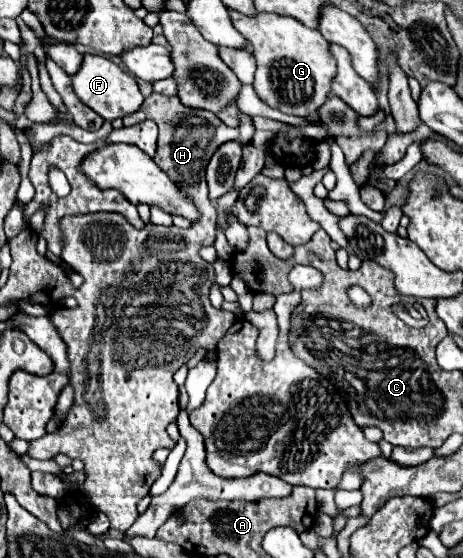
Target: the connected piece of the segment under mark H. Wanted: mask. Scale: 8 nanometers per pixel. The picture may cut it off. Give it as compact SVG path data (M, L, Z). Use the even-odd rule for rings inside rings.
M150 94L144 104L140 106L138 112L134 112L134 116L124 116L123 125L125 127L138 124L142 120L154 120L158 124L158 130L160 130L160 136L158 136L158 150L156 150L156 156L154 156L154 162L158 162L158 166L172 178L172 182L182 190L182 192L188 192L188 196L192 196L198 212L200 212L200 220L196 220L196 224L190 224L190 228L178 228L178 226L156 226L156 224L144 224L144 228L132 228L132 224L128 224L126 216L120 216L120 214L114 214L114 212L98 212L98 214L82 214L82 216L64 216L64 220L60 220L60 230L62 230L62 238L64 238L64 247L61 254L61 259L65 264L68 264L72 270L78 272L82 278L84 278L84 284L78 288L78 306L75 309L68 309L62 307L61 310L55 310L50 314L50 319L56 327L58 333L66 343L68 348L68 360L70 360L70 386L74 388L74 406L68 410L64 422L56 428L56 432L50 432L50 434L44 434L40 440L34 440L30 442L30 450L28 454L32 458L38 458L38 460L50 460L54 454L62 452L70 458L80 458L84 462L84 468L86 468L86 482L84 482L84 494L88 498L88 502L92 504L94 510L98 512L104 512L110 520L110 528L116 528L120 532L128 530L138 512L136 512L136 504L148 494L150 486L160 478L162 472L154 472L154 450L160 448L160 446L166 446L166 448L174 448L174 442L170 440L170 436L166 434L166 426L178 416L180 408L178 408L178 386L174 384L172 380L172 374L184 366L194 354L198 348L204 348L204 350L216 350L216 344L220 342L220 338L226 334L226 330L232 326L232 322L236 320L236 316L232 312L226 312L222 308L214 308L210 304L210 286L212 286L212 280L214 280L214 268L212 264L204 262L198 254L198 250L202 246L208 246L214 242L214 228L216 228L216 208L214 204L210 202L208 198L208 188L206 188L206 180L204 180L204 170L206 170L206 164L208 160L212 158L212 154L216 152L216 148L228 140L238 140L238 128L230 128L226 126L216 114L208 112L208 110L198 110L198 108L188 108L180 102L178 96L164 96L164 94Z

